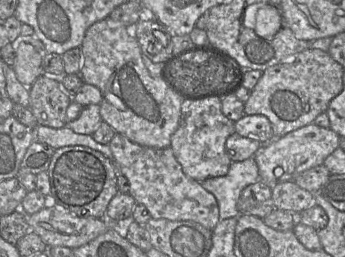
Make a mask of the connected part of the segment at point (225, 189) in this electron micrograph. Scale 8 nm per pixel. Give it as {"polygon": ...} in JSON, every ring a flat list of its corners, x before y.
{"polygon":[[253,157,230,164,226,175,208,178,201,183,203,188,213,194,219,207,219,218,227,219,240,215,237,208,242,190,260,181,259,169]]}

